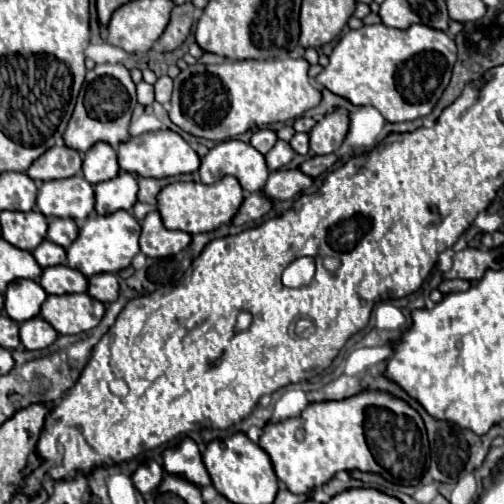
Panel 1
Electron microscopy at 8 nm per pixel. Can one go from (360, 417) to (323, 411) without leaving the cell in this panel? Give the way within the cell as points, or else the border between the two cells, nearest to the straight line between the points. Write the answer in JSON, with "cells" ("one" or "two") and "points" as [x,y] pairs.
{"cells":"one","points":[[341,418]]}

